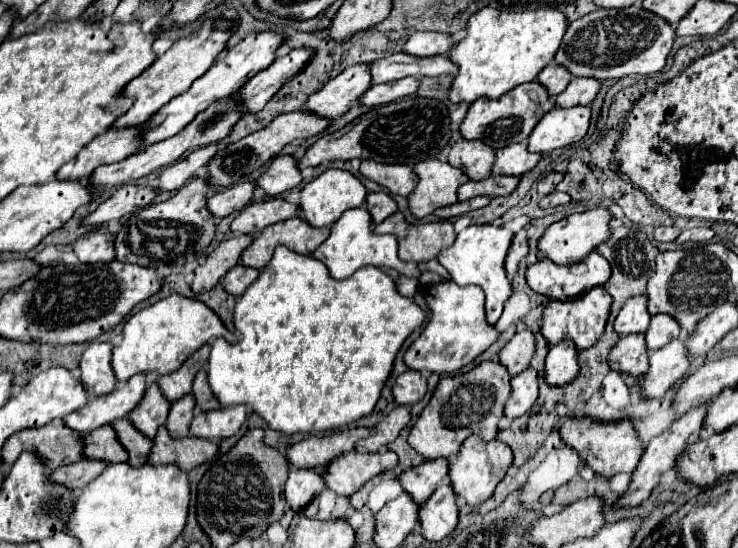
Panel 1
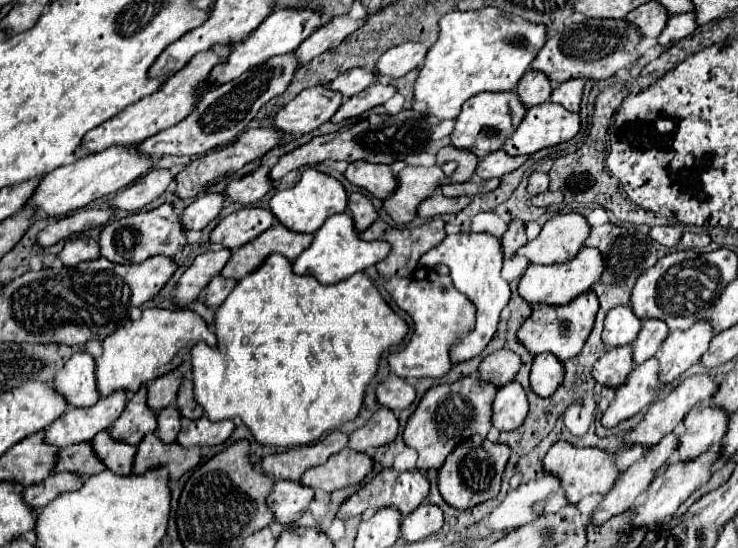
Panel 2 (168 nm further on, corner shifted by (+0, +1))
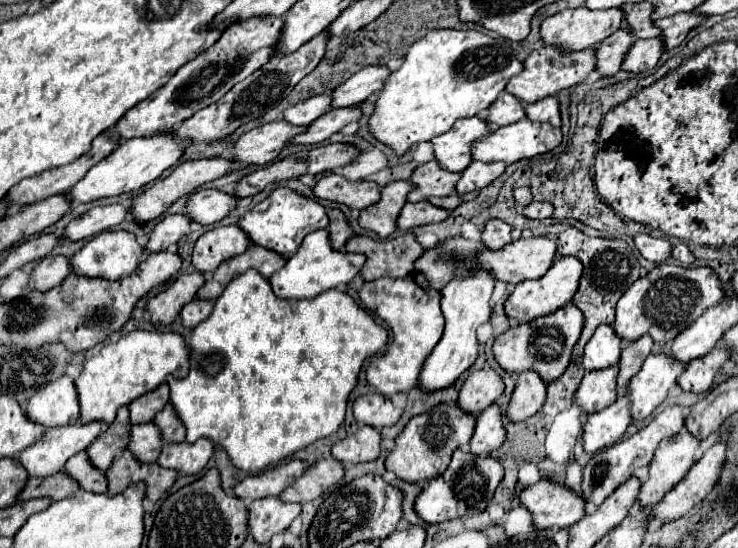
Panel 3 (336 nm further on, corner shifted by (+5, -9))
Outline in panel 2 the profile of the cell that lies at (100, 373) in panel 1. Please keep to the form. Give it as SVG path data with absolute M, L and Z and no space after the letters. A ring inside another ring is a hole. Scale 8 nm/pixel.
M83 351L75 353L61 371L55 373L53 389L71 407L91 407L99 401L95 393L95 359Z

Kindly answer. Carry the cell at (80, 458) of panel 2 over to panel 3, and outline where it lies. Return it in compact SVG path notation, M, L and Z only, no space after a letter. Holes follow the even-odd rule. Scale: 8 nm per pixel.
M58 471L58 475L50 475L50 479L28 479L24 491L20 493L20 501L34 497L52 497L60 501L64 497L72 497L78 489L78 483L66 475L66 471Z

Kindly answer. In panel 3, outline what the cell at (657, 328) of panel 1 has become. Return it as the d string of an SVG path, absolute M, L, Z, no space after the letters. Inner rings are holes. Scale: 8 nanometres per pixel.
M644 335L638 341L632 341L628 345L624 345L622 349L622 357L620 357L620 373L618 373L618 393L626 391L630 379L640 371L644 359L652 353L652 345L654 341L650 339L650 335Z

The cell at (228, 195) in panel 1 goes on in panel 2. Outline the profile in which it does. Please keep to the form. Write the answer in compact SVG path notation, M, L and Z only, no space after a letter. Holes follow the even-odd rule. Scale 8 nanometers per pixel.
M221 193L211 195L199 195L191 205L185 207L185 211L179 215L183 229L187 231L201 231L211 219L215 219L225 203L225 197Z

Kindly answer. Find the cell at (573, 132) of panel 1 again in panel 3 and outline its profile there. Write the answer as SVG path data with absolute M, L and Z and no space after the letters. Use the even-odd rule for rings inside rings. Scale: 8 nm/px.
M522 119L514 125L500 127L498 131L494 131L492 135L488 135L482 141L476 141L472 145L472 157L478 161L484 161L484 163L502 161L502 163L510 165L510 163L516 163L520 159L528 159L528 157L548 153L554 147L558 147L560 143L562 143L562 129L560 127L550 127L550 123L534 123L530 119Z

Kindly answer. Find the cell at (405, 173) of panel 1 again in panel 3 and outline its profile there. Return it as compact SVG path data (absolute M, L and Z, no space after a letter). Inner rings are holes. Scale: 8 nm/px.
M330 173L316 183L314 195L344 203L352 209L366 209L380 199L380 187L374 181L350 181L344 175Z

